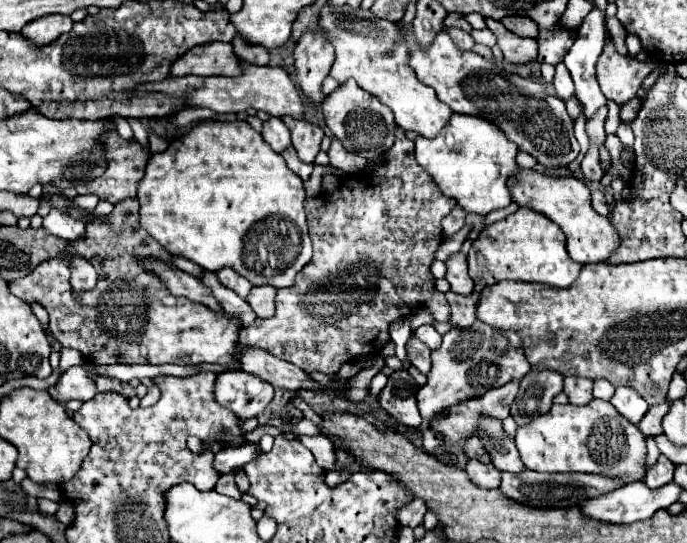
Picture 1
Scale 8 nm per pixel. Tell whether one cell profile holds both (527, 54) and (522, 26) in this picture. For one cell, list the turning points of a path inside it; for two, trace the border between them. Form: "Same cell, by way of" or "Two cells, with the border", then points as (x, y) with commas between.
Two cells, with the border (501, 20), (508, 31), (520, 37), (529, 37), (530, 39), (537, 40)

